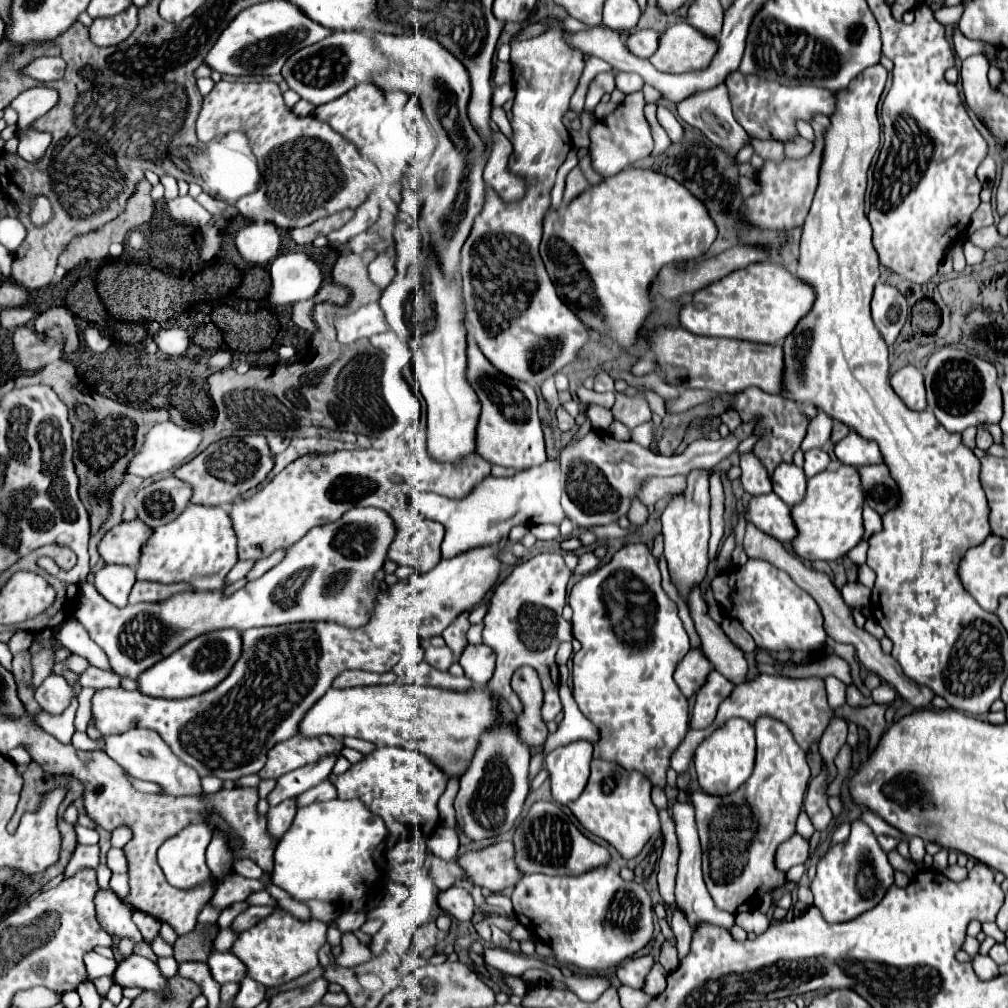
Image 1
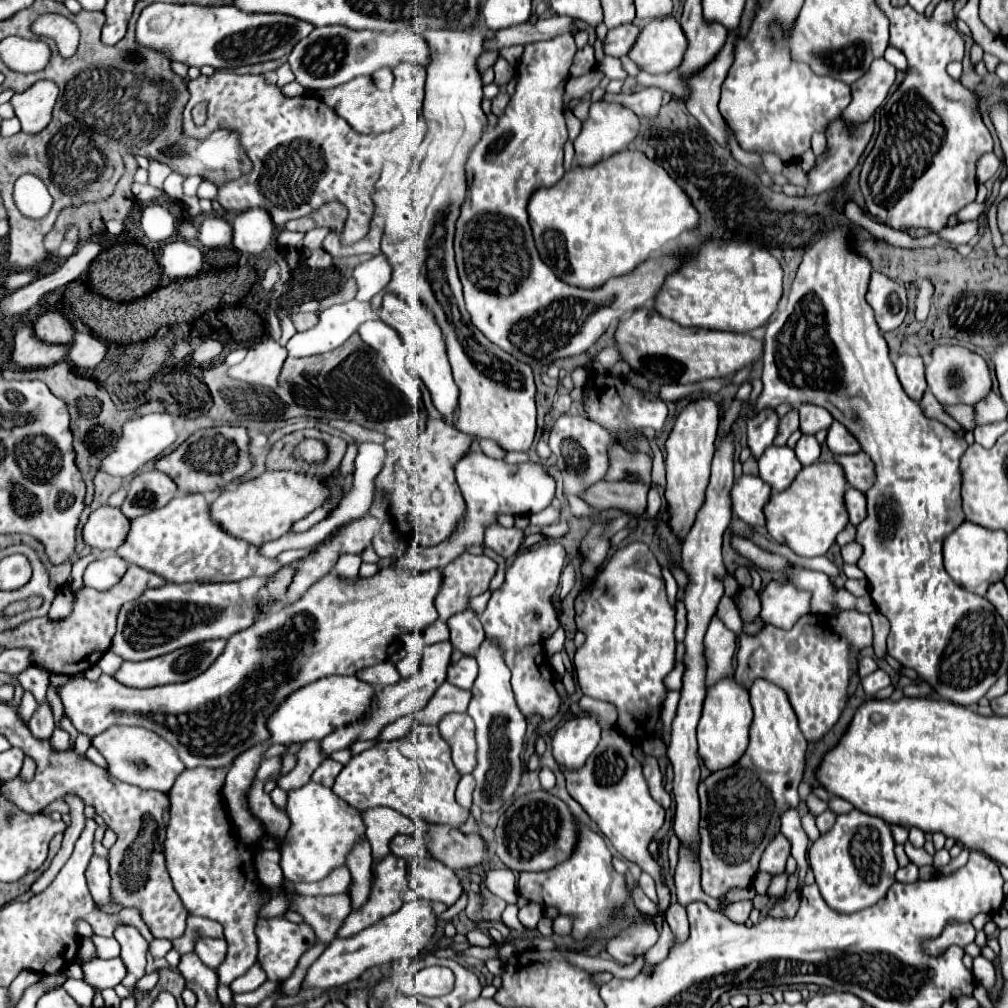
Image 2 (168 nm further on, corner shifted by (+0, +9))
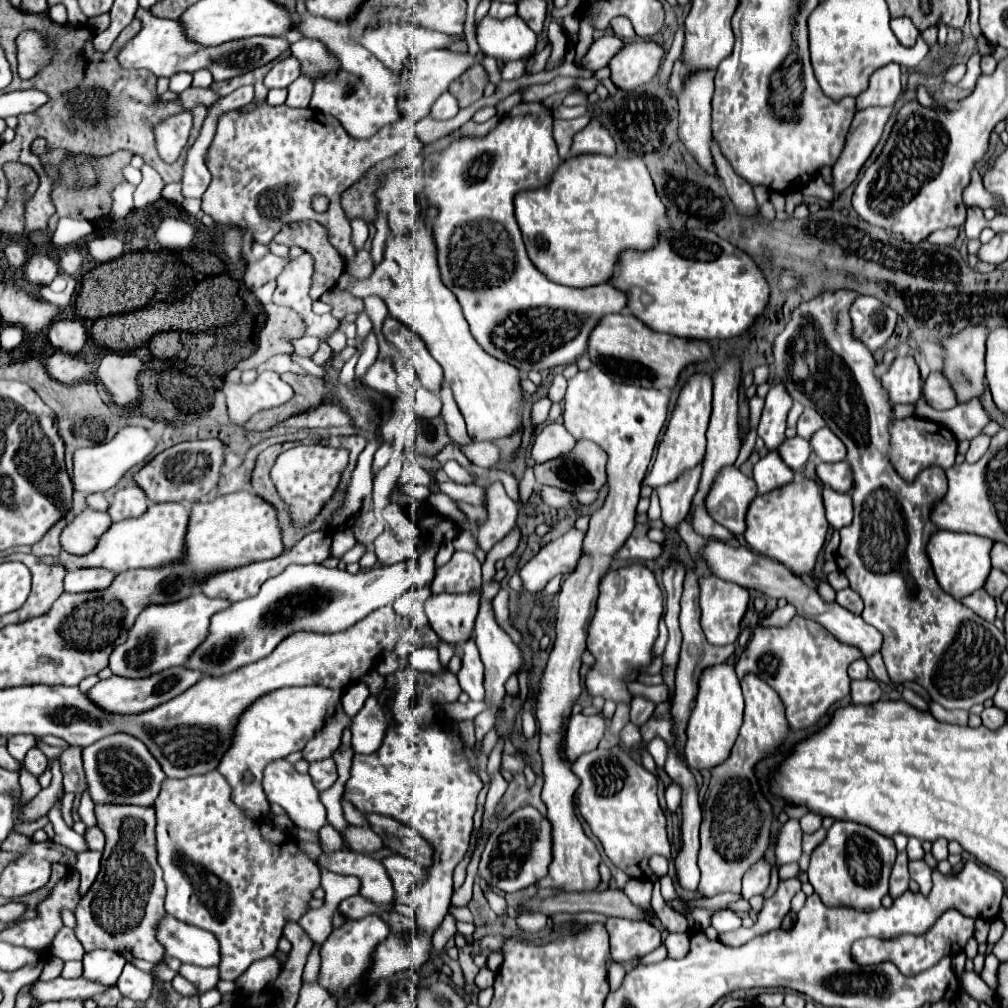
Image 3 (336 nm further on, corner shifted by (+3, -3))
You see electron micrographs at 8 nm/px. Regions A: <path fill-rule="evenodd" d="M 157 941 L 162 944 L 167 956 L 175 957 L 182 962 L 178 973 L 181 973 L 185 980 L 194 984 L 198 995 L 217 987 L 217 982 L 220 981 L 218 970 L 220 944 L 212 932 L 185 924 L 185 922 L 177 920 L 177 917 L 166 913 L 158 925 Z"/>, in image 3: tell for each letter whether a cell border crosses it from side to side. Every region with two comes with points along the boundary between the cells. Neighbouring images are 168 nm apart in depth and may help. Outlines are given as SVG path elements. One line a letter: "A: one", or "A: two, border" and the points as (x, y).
A: two, border (182, 964), (191, 963), (203, 967), (217, 967)

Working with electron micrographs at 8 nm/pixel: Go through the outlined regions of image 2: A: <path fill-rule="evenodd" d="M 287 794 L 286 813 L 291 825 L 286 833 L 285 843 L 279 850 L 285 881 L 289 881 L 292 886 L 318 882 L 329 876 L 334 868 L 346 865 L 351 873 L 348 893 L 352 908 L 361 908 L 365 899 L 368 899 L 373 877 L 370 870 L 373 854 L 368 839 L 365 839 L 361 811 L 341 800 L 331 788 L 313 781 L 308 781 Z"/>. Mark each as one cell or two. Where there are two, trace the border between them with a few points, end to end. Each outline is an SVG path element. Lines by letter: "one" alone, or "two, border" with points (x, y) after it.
A: two, border (364, 839), (358, 840), (347, 852), (344, 861), (346, 864)

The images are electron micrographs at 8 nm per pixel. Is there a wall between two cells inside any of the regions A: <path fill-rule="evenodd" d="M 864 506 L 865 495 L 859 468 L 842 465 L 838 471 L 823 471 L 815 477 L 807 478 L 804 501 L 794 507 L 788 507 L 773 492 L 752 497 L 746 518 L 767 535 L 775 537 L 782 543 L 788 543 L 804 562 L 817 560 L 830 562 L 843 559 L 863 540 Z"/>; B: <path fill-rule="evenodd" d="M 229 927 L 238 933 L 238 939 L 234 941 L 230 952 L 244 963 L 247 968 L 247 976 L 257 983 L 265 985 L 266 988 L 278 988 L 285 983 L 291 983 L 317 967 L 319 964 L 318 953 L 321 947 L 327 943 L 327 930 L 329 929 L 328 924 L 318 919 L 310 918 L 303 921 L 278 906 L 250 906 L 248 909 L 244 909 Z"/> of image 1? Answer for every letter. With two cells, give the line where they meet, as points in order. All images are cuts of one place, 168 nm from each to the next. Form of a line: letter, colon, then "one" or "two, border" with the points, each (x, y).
A: two, border (791, 508), (791, 519), (795, 524), (797, 532), (790, 544)
B: two, border (272, 907), (268, 914), (238, 934)

